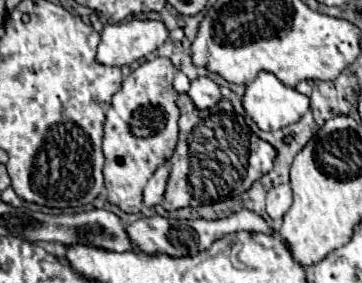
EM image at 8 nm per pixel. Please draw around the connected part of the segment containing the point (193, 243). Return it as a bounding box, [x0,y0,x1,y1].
[126,210,272,258]

